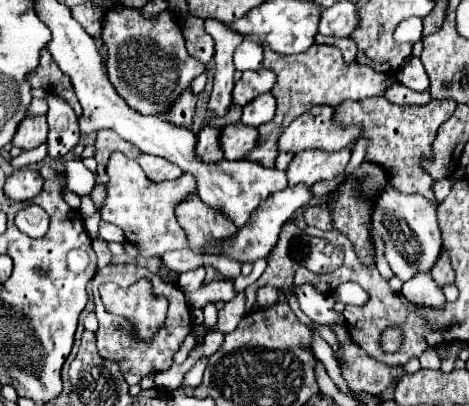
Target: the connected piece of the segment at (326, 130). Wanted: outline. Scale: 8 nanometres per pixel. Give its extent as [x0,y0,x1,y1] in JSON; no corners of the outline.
[277,106,359,154]

